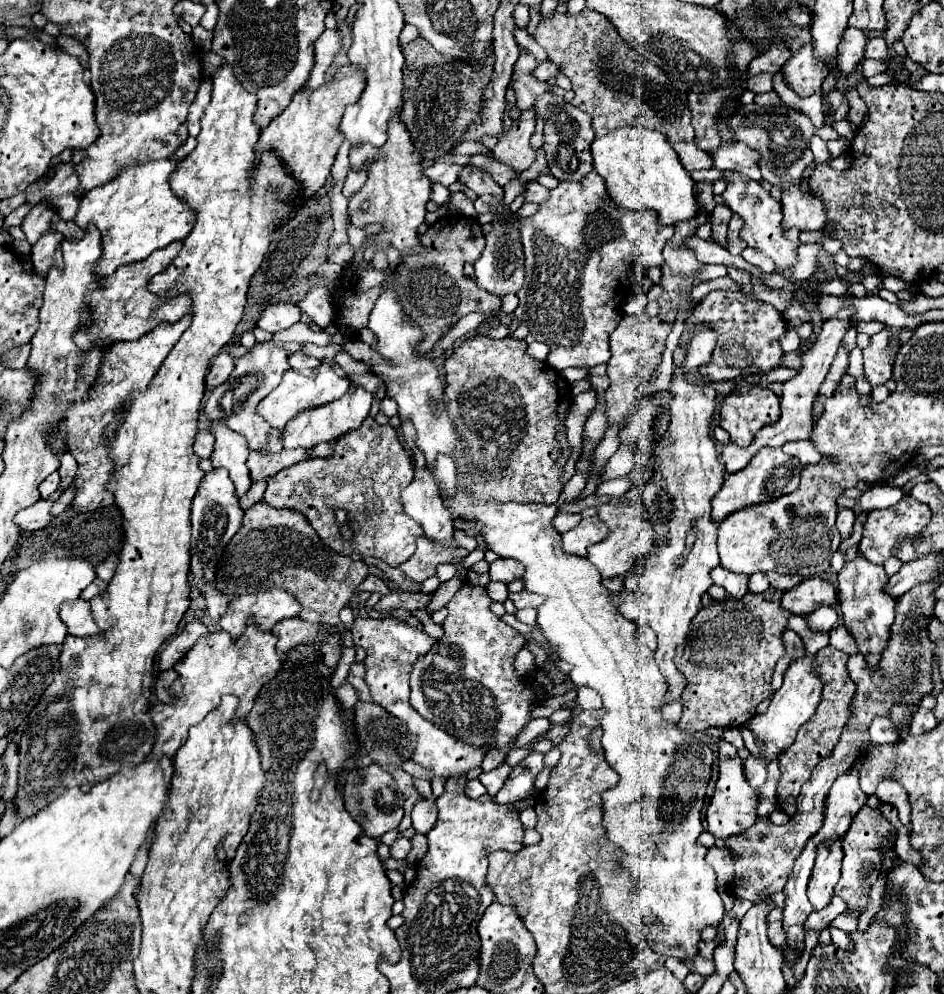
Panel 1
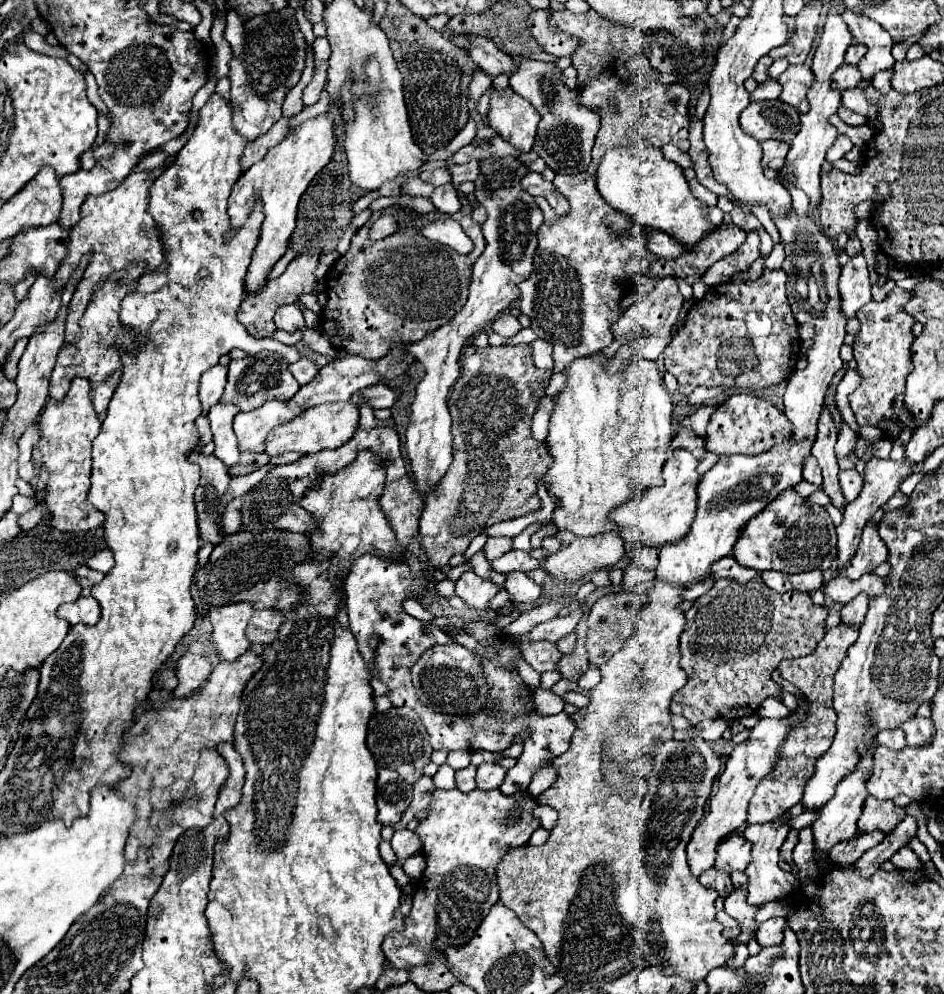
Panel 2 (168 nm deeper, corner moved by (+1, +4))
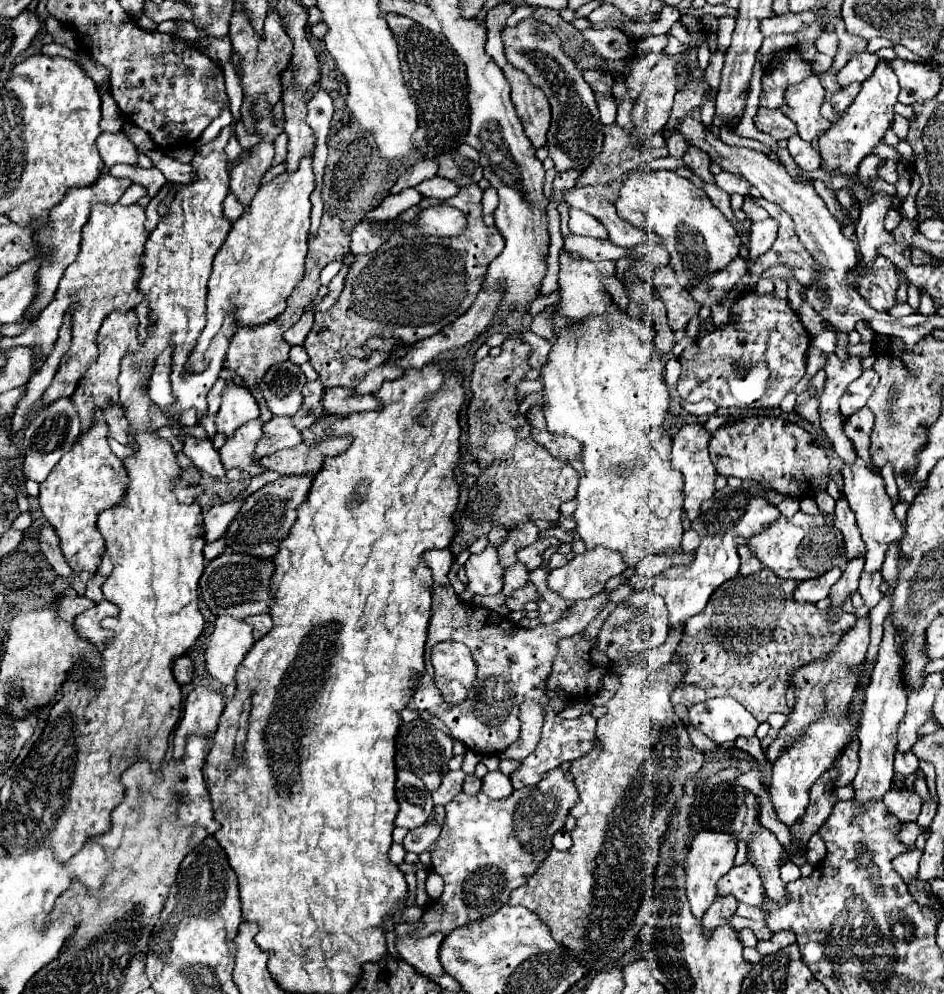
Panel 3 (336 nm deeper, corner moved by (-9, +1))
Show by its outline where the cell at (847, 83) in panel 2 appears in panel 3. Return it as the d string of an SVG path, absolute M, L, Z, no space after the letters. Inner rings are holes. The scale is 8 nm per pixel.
M850 83L850 87L842 87L838 93L832 95L832 105L836 111L846 111L850 107L850 103L854 101L854 97L858 95L860 85L858 83Z

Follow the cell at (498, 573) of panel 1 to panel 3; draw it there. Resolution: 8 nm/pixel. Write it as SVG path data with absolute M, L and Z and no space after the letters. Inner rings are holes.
M550 537L550 539L538 539L536 543L532 543L532 545L528 545L528 547L524 547L522 551L518 551L518 561L520 563L524 563L530 571L534 571L534 569L538 569L540 565L542 565L542 555L544 555L544 551L548 549L548 547L558 547L562 541L558 541L558 539L554 539L554 537Z

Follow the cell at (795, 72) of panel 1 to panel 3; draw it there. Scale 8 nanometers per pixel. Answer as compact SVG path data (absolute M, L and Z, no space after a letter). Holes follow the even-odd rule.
M810 75L806 81L786 87L786 103L780 107L784 115L788 115L796 127L798 135L804 141L818 139L827 131L832 123L820 115L820 107L824 101L824 87L820 85L818 75Z

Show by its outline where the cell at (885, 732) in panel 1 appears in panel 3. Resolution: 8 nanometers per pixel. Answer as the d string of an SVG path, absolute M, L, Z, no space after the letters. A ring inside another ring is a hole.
M896 751L896 761L894 761L894 771L896 773L902 773L904 777L908 777L916 769L918 769L918 757L912 751L908 751L908 753Z

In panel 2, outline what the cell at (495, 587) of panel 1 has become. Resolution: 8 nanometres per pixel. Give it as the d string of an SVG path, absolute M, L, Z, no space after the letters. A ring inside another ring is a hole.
M484 550L476 552L476 554L470 558L470 564L472 564L472 570L474 570L478 576L490 576L490 562L486 560Z

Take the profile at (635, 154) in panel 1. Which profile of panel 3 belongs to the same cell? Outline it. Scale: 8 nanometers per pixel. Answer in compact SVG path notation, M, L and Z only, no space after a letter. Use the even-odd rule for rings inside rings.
M630 171L620 185L614 205L624 221L662 239L662 247L670 253L670 267L686 291L702 275L726 267L738 255L740 239L734 227L730 227L730 221L706 199L702 189L674 171Z

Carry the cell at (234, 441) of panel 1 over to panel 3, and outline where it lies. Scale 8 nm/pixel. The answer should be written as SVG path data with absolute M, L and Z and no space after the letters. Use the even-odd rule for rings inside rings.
M228 379L228 387L222 395L222 407L216 415L216 427L218 433L224 433L228 439L230 435L234 435L234 431L244 425L246 421L258 417L258 403L256 399L250 395L250 391L246 387L234 385Z

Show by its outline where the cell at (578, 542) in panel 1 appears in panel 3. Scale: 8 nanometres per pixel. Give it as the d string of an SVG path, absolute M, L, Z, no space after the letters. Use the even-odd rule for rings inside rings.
M594 547L590 551L584 551L580 555L576 555L572 561L568 561L568 565L560 567L560 569L552 569L548 575L548 587L554 589L560 597L564 599L588 599L600 591L604 591L604 583L614 577L620 575L626 569L624 559L618 555L618 551L612 549L604 549L604 547Z

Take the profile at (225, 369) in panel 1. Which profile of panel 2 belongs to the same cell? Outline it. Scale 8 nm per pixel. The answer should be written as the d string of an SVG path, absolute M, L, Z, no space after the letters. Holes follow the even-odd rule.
M216 364L214 368L206 370L202 374L200 380L200 388L198 388L198 398L202 402L202 412L206 414L214 404L220 402L222 398L222 390L226 386L226 366Z

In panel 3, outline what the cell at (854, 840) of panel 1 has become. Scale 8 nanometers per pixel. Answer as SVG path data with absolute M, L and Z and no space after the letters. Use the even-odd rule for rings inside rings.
M890 789L882 801L886 803L886 807L890 807L890 813L900 819L900 823L916 821L922 807L922 799L908 789L902 789L902 791Z

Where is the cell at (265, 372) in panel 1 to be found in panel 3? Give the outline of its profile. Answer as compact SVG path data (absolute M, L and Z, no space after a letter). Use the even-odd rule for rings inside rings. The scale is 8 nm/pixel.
M282 361L266 371L266 379L258 383L258 393L266 399L272 415L294 415L302 405L304 373L292 361Z

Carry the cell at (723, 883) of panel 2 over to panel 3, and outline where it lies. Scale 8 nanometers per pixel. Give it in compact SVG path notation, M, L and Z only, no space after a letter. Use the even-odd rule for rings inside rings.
M716 895L712 907L706 911L706 915L702 917L702 925L704 929L712 929L716 925L720 925L720 921L730 921L730 917L734 915L738 907L738 901L734 901L732 897L726 897L726 895Z

